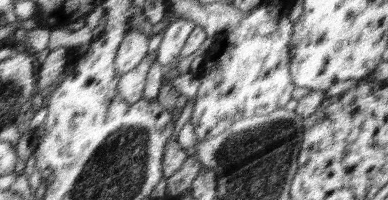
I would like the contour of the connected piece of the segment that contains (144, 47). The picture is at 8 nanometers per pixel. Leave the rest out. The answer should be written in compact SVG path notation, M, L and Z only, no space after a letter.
M139 30L129 31L120 42L118 55L115 55L114 65L118 74L134 69L148 53L149 39Z

